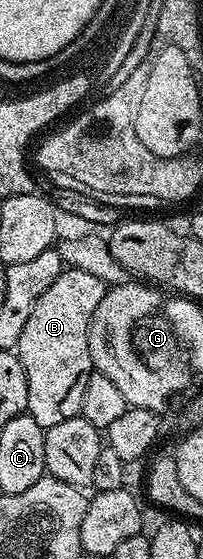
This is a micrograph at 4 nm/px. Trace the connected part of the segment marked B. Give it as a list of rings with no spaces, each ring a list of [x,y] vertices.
[[[63,269],[44,296],[36,300],[24,324],[24,332],[20,332],[16,353],[20,364],[24,364],[24,376],[28,376],[28,413],[43,430],[82,413],[84,388],[88,388],[94,370],[88,344],[90,324],[96,304],[104,300],[107,289],[105,282],[89,272]]]

